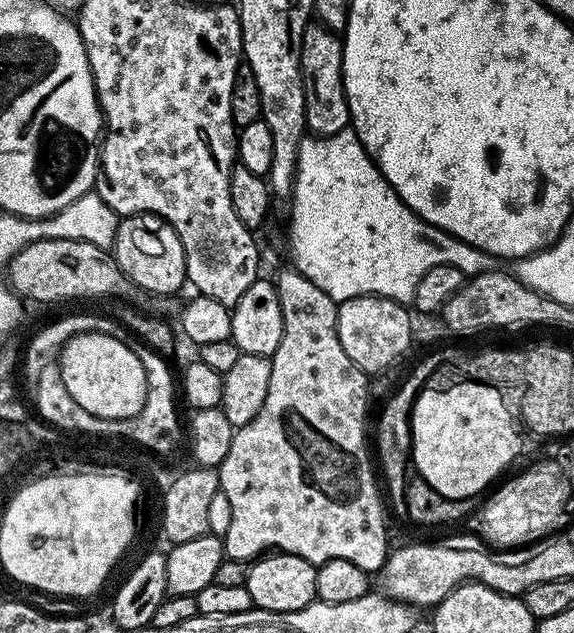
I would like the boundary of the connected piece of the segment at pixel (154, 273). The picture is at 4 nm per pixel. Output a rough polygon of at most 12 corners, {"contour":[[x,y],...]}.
{"contour":[[156,214],[117,223],[111,253],[138,291],[186,285],[183,244]]}

